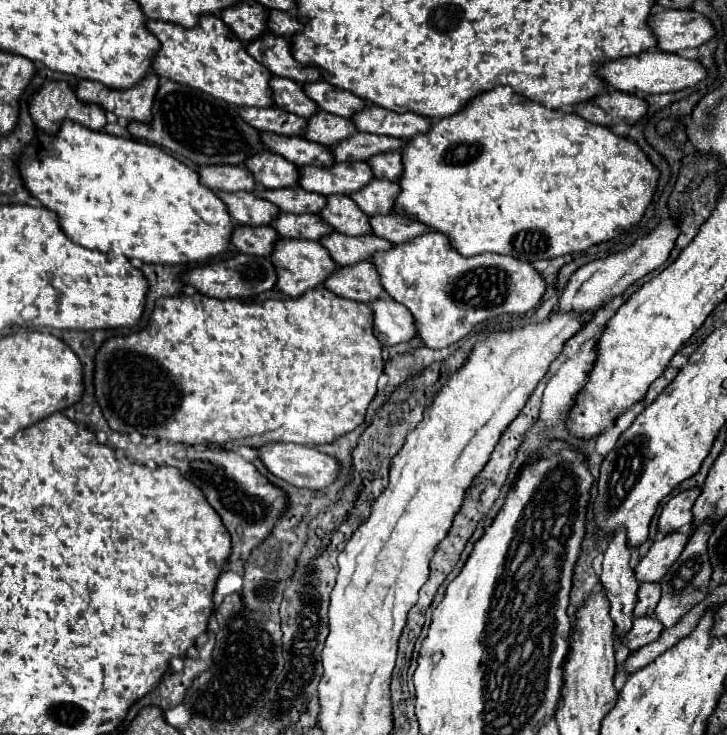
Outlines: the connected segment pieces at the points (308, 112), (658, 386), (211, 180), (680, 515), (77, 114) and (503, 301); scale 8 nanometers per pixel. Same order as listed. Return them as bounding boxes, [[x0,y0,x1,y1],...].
[[269,78,317,118],[643,368,679,406],[199,166,255,192],[657,488,701,534],[29,80,107,132],[371,232,545,348]]

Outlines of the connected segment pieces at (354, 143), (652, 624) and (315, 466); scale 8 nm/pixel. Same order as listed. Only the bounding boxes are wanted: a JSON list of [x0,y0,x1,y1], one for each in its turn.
[[333,132,405,162],[621,616,663,652],[257,442,339,490]]

